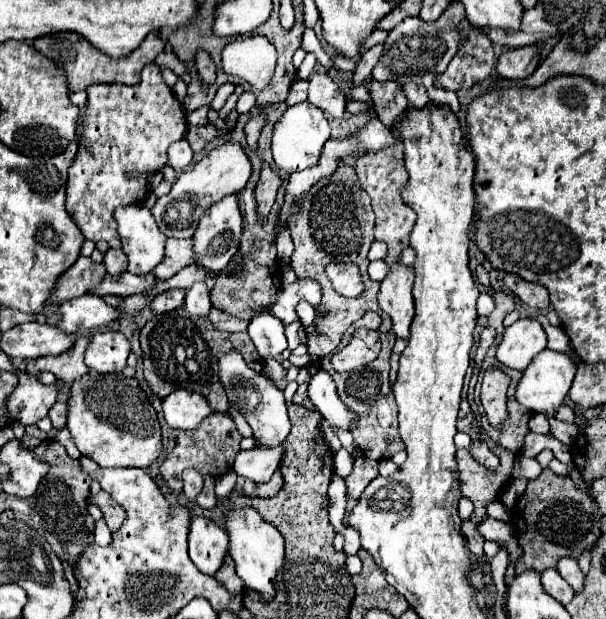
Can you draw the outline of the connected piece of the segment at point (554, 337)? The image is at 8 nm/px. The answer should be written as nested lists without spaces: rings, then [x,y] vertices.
[[[537,312],[529,317],[530,319],[535,319],[539,321],[547,333],[547,348],[553,349],[555,351],[559,351],[561,353],[567,353],[573,361],[578,362],[579,358],[575,355],[572,350],[569,342],[569,338],[567,337],[565,331],[563,331],[562,327],[552,326],[544,313]]]

